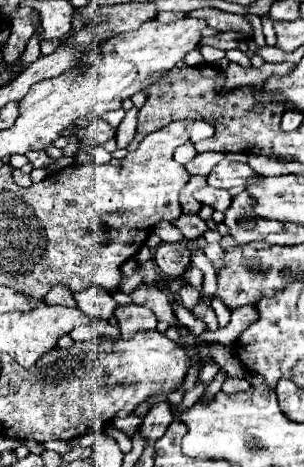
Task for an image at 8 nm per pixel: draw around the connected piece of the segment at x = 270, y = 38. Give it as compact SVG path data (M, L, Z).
M261 17L261 21L266 44L270 46L275 46L277 40L273 27L273 21L264 17Z

